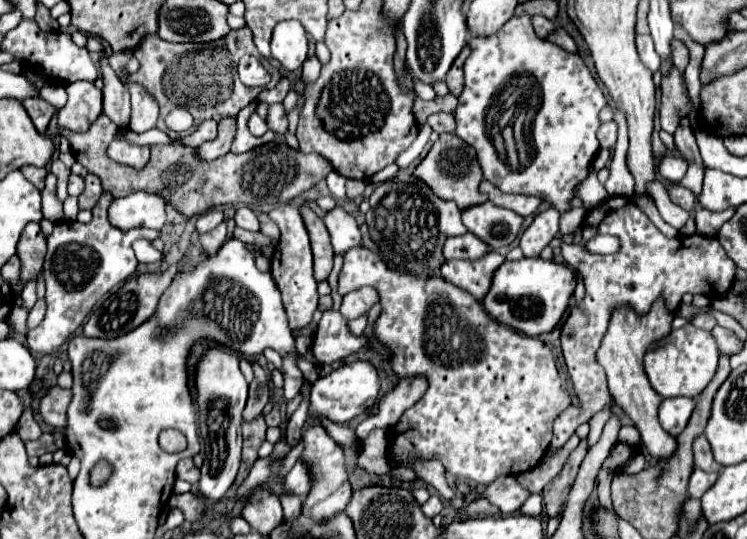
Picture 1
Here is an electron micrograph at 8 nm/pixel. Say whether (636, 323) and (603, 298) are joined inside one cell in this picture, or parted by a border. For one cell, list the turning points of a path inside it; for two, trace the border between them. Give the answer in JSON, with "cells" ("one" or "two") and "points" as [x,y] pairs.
{"cells":"two","points":[[605,334],[611,314],[615,308],[629,305],[639,314],[646,314],[654,302]]}

